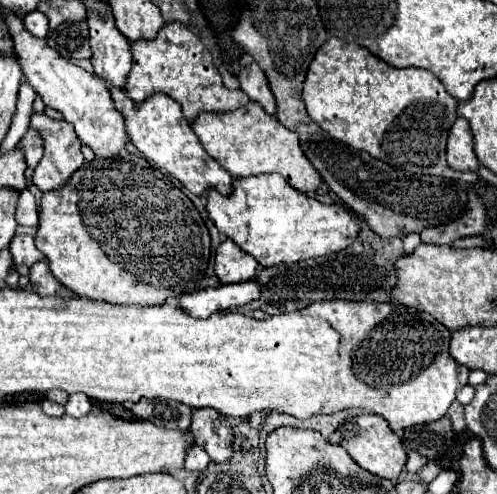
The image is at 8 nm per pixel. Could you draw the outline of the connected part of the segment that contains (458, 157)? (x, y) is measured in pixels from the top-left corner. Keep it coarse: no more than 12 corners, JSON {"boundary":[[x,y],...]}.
{"boundary":[[458,117],[446,159],[456,171],[478,171],[470,125]]}

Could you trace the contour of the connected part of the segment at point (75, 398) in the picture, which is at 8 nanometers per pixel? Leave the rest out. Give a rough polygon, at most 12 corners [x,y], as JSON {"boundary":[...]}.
{"boundary":[[84,393],[70,395],[66,413],[82,417],[90,411],[90,399]]}

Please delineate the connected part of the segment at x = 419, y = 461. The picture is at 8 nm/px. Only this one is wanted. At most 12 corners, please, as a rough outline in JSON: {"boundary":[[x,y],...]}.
{"boundary":[[416,451],[408,453],[406,471],[416,473],[428,463],[426,457]]}

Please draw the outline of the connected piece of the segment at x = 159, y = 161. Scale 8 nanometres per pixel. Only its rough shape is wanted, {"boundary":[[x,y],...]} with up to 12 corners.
{"boundary":[[112,89],[130,141],[188,191],[232,193],[164,93],[136,105]]}

